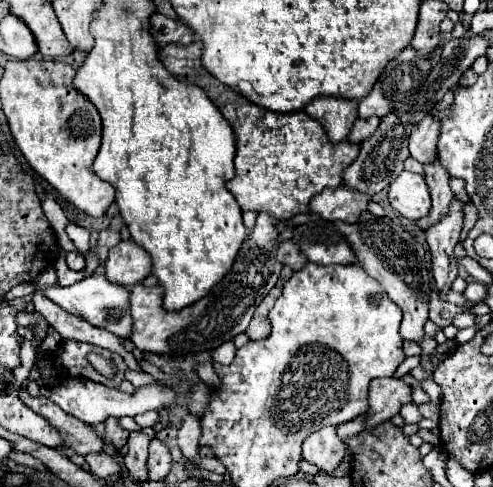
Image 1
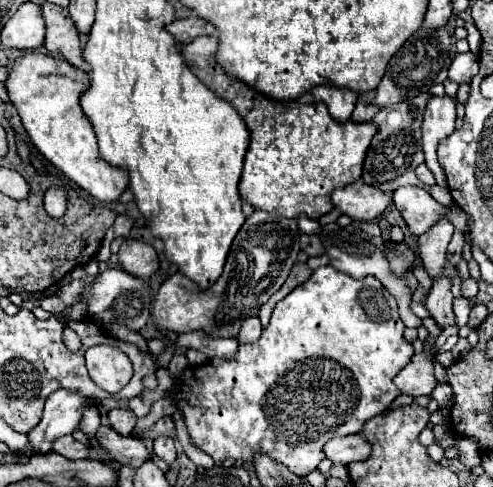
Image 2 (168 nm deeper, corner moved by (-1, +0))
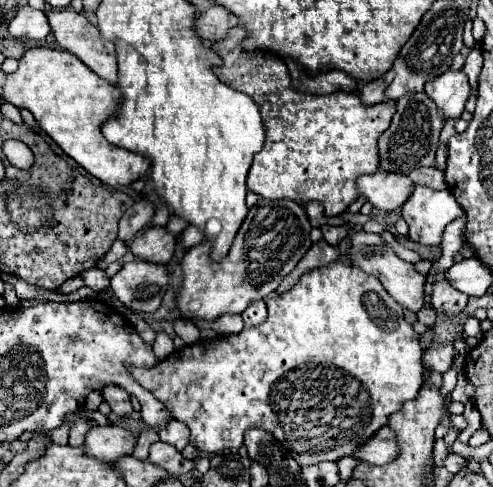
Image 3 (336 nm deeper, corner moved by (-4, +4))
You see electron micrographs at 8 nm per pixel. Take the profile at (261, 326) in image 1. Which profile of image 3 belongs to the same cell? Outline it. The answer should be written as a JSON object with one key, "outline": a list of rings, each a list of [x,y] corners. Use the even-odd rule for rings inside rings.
{"outline":[[[318,240],[318,242],[304,254],[304,258],[298,262],[298,266],[282,280],[282,284],[278,286],[276,294],[284,294],[288,288],[292,288],[292,286],[300,280],[300,276],[302,276],[304,272],[308,272],[308,270],[312,270],[312,268],[320,268],[320,266],[324,266],[324,264],[328,264],[328,262],[338,260],[338,258],[340,258],[340,250],[338,250],[336,246],[330,246],[326,240]]]}

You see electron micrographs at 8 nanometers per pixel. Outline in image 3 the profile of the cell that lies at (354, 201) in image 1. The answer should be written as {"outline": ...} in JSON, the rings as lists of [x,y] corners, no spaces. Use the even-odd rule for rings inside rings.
{"outline":[[[378,170],[358,178],[358,190],[374,208],[392,212],[400,208],[414,190],[414,182],[406,174]]]}

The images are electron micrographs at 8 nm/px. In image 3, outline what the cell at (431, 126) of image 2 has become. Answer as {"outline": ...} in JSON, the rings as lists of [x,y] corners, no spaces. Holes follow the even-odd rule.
{"outline":[[[446,70],[426,84],[426,94],[436,102],[446,120],[460,116],[470,96],[468,76],[462,70]]]}

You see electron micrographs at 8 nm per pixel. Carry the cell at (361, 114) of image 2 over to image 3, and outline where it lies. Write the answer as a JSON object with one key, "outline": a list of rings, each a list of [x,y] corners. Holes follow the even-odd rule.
{"outline":[[[376,78],[376,80],[370,80],[368,84],[362,86],[360,98],[364,104],[378,104],[384,100],[384,90],[386,90],[386,80]]]}

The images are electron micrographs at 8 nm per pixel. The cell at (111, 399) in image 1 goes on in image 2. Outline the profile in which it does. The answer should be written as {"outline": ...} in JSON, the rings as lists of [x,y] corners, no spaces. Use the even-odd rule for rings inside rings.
{"outline":[[[65,388],[55,390],[45,402],[41,422],[27,434],[29,444],[33,444],[37,452],[47,454],[51,450],[51,442],[57,436],[73,434],[77,430],[83,418],[83,412],[89,406],[97,406],[95,400],[89,396],[83,396],[79,392],[65,390]]]}

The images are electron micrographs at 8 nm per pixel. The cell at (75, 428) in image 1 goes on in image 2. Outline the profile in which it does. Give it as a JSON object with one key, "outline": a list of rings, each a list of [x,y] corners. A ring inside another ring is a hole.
{"outline":[[[99,428],[97,442],[121,464],[121,466],[141,466],[145,460],[151,458],[149,450],[143,446],[139,438],[125,438],[117,434],[113,428]]]}

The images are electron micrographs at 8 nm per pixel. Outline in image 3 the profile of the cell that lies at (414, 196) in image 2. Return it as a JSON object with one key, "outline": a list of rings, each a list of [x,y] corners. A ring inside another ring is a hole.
{"outline":[[[416,186],[402,206],[402,216],[410,228],[410,240],[422,246],[440,246],[444,228],[460,218],[464,210],[448,190],[432,190]]]}

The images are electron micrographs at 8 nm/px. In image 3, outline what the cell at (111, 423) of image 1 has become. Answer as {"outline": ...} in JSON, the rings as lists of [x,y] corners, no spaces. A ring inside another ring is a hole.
{"outline":[[[108,384],[102,388],[102,396],[108,402],[108,406],[112,408],[114,414],[118,416],[128,416],[132,412],[132,404],[130,404],[130,396],[128,392],[124,392],[120,386]]]}

